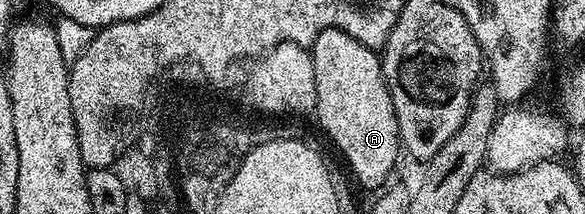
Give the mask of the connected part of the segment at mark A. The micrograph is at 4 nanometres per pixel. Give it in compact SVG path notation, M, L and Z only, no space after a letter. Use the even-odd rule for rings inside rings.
M336 27L318 33L310 50L316 86L314 118L332 138L333 145L344 154L353 177L364 187L383 188L396 167L396 158L402 155L402 148L398 117L384 80L381 56Z

